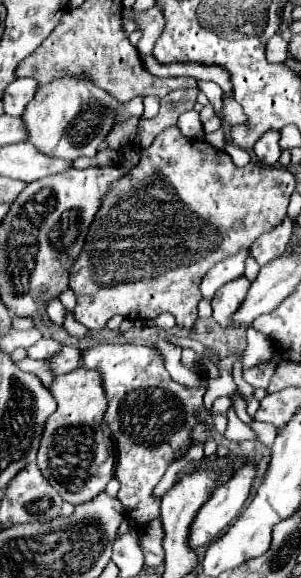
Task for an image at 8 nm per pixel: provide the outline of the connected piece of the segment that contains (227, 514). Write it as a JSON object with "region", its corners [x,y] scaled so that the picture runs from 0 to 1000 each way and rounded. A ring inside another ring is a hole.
{"region":[[[814,804],[774,822],[761,836],[748,836],[701,856],[701,863],[661,881],[661,891],[635,905],[621,936],[628,946],[654,950],[694,943],[767,908],[767,901],[794,891],[814,863],[827,860],[841,825],[847,825],[847,808]]]}

